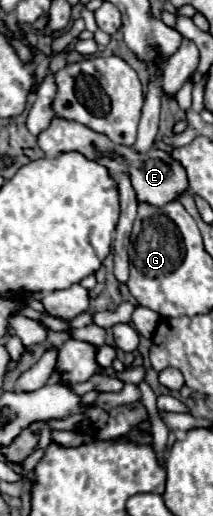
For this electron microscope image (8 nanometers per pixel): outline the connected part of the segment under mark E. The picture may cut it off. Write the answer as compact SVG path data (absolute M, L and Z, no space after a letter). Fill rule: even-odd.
M52 120L52 124L38 136L38 146L48 158L56 156L58 152L76 150L76 152L82 152L90 160L98 160L100 164L106 164L106 168L110 168L110 172L114 172L114 176L118 176L120 172L130 172L132 186L138 194L138 200L148 202L152 206L164 206L168 202L174 202L188 190L186 170L178 160L172 158L170 152L152 148L146 154L138 154L138 152L132 152L128 148L114 144L112 140L108 140L102 134L90 132L90 128L86 128L82 124L70 124L68 120Z

